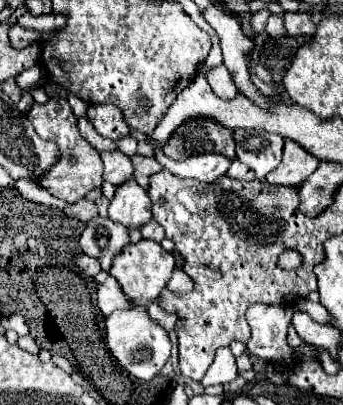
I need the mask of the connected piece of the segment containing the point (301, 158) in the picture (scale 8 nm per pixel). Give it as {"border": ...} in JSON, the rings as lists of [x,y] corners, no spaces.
{"border":[[[285,141],[283,161],[273,173],[267,173],[265,183],[299,187],[317,169],[317,165],[319,161],[315,161],[315,157],[311,157],[311,153],[307,153],[301,145],[295,145],[295,141]]]}

